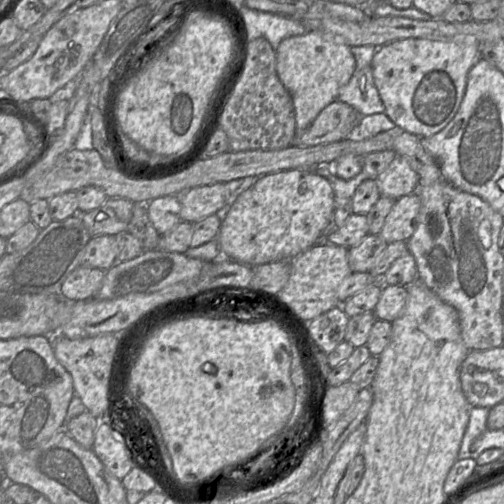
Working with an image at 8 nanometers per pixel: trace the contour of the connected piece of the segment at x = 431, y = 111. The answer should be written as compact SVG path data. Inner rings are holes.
M473 36L436 41L408 38L379 47L372 59L374 84L385 106L384 113L395 125L420 138L433 136L453 119L463 100L470 69L481 58L482 45Z

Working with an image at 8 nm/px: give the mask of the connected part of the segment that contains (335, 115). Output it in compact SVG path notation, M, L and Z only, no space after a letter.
M336 99L322 109L304 132L295 133L292 146L315 146L346 139L353 135L360 117L352 106Z

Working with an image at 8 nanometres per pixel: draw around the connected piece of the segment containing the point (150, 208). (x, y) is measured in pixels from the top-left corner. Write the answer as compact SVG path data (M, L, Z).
M180 196L158 197L146 205L148 217L160 235L169 233L181 222Z

